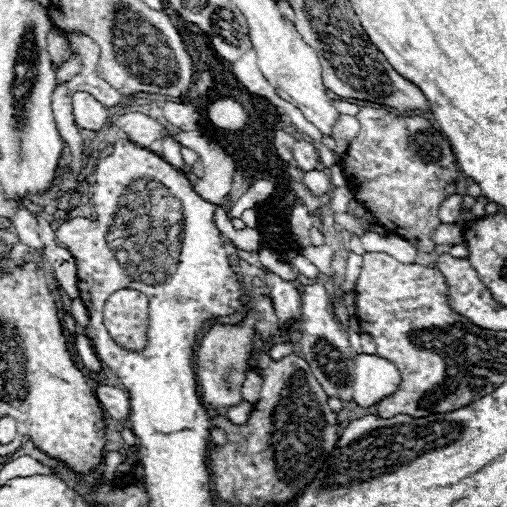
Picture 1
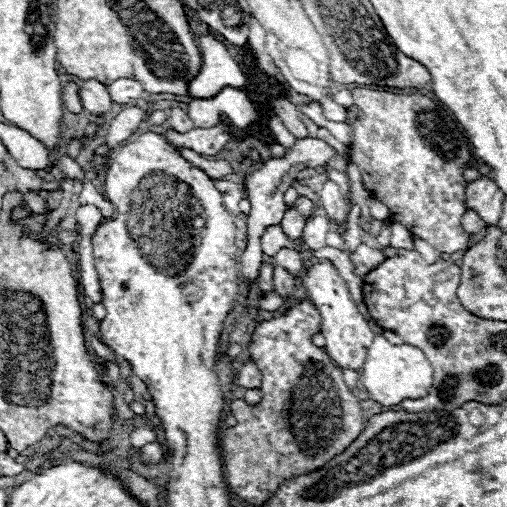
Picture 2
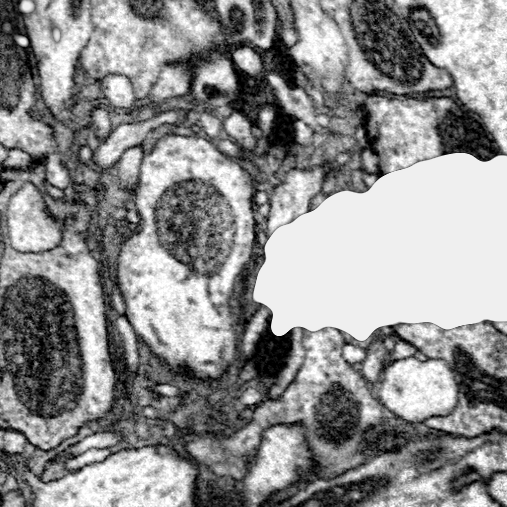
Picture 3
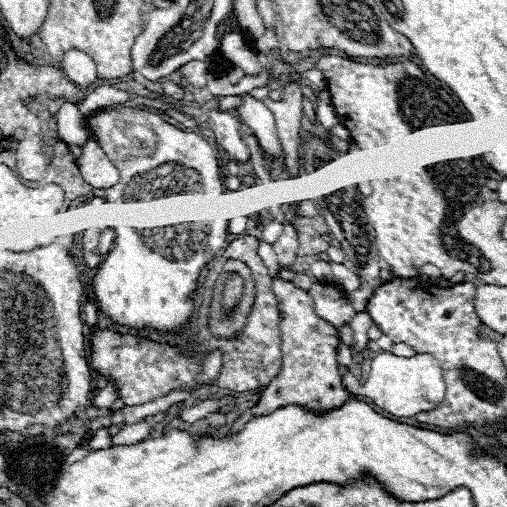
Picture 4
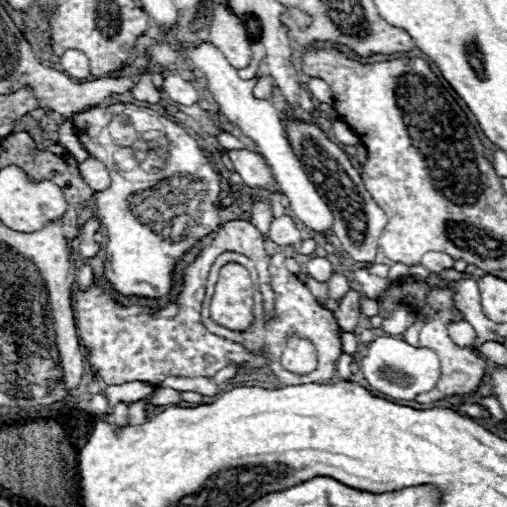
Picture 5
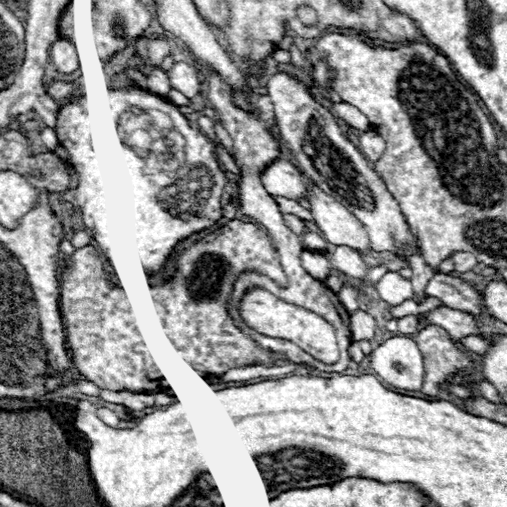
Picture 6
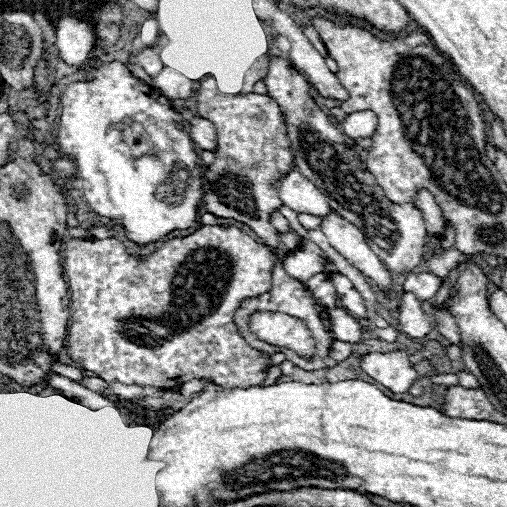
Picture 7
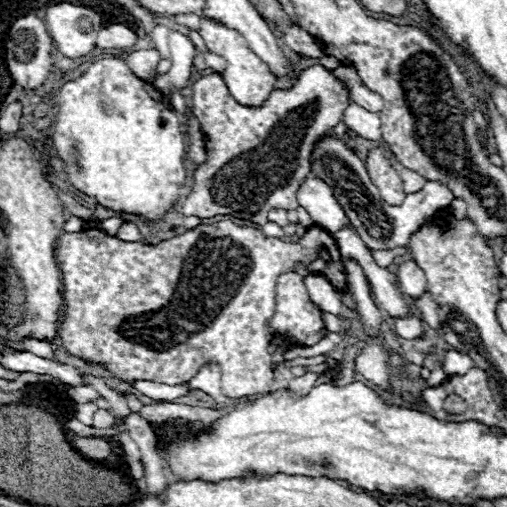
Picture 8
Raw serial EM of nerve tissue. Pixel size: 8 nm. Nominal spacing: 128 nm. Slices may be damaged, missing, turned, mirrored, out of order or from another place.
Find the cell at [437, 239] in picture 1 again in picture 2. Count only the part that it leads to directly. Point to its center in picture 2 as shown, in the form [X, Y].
[472, 223]

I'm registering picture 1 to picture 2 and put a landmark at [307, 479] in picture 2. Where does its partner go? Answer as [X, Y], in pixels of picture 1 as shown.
[288, 486]

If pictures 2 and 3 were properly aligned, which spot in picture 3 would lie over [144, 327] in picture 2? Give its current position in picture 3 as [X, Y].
[168, 336]

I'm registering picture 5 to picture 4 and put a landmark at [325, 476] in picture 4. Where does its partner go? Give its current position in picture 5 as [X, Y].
[322, 464]

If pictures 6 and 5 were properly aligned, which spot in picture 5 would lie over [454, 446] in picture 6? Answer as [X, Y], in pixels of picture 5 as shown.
[439, 451]

